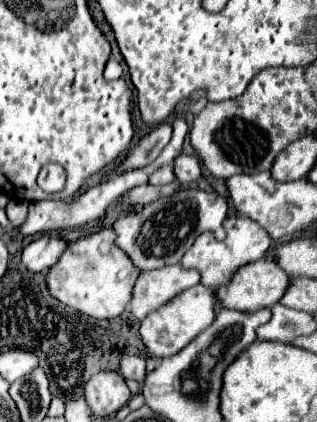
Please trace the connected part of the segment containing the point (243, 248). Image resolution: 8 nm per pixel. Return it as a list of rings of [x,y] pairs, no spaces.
[[[230,216],[224,222],[224,228],[226,228],[226,238],[222,242],[216,242],[212,232],[204,232],[196,238],[192,248],[182,258],[182,266],[198,270],[202,274],[202,284],[208,284],[210,288],[226,286],[240,266],[260,260],[272,244],[270,234],[260,224],[256,224],[254,220],[248,220],[246,216],[240,216],[240,218]]]

